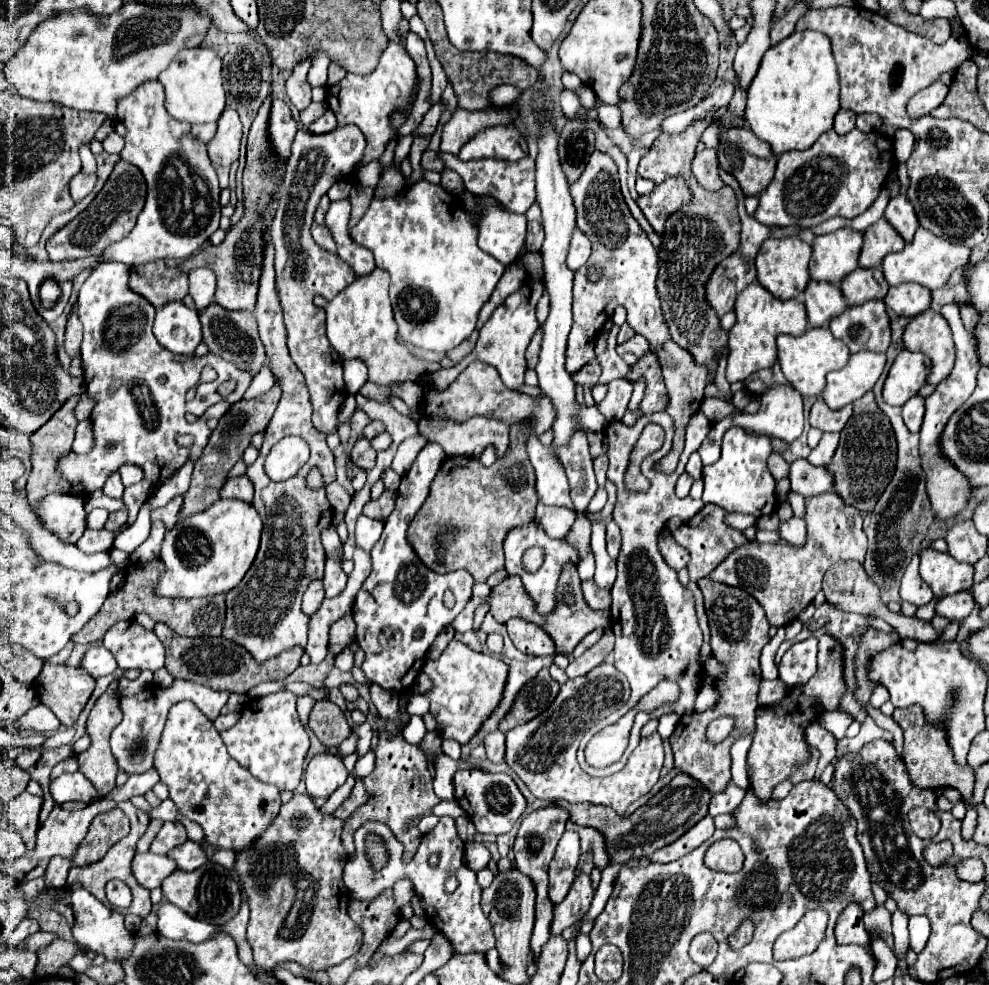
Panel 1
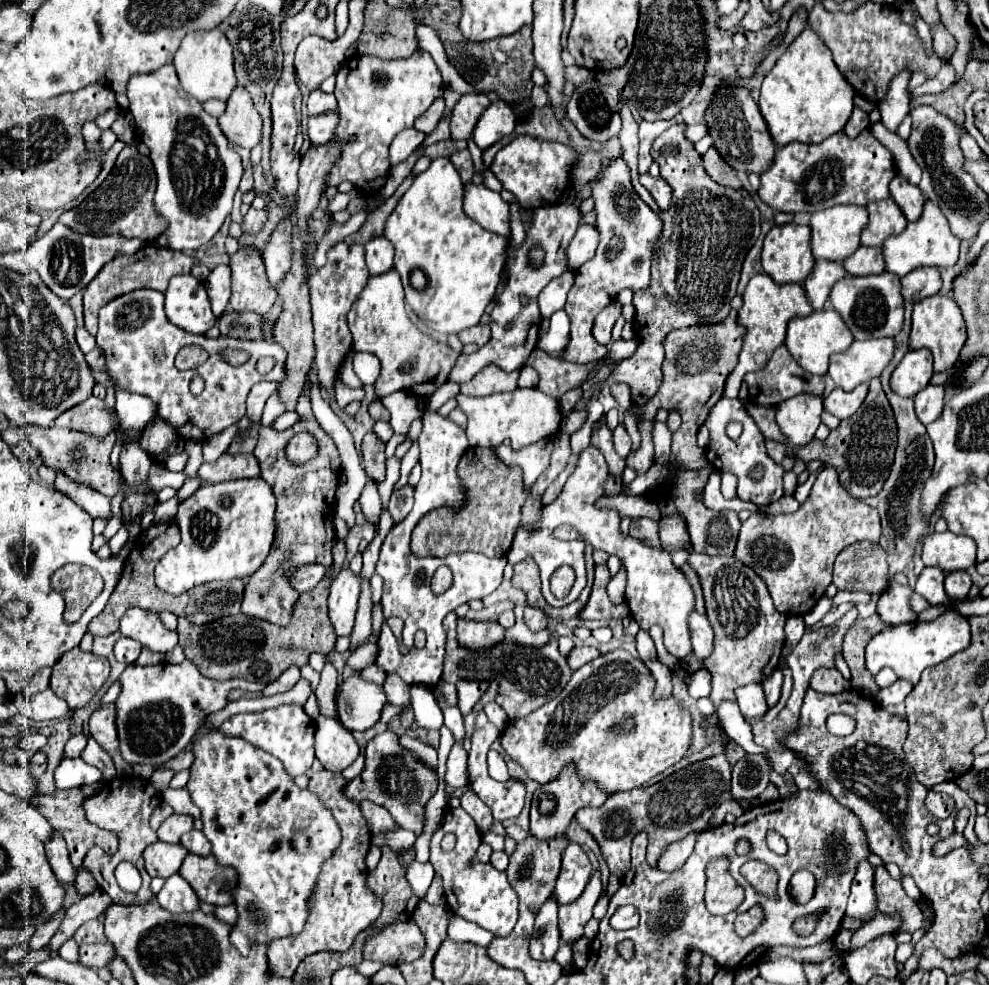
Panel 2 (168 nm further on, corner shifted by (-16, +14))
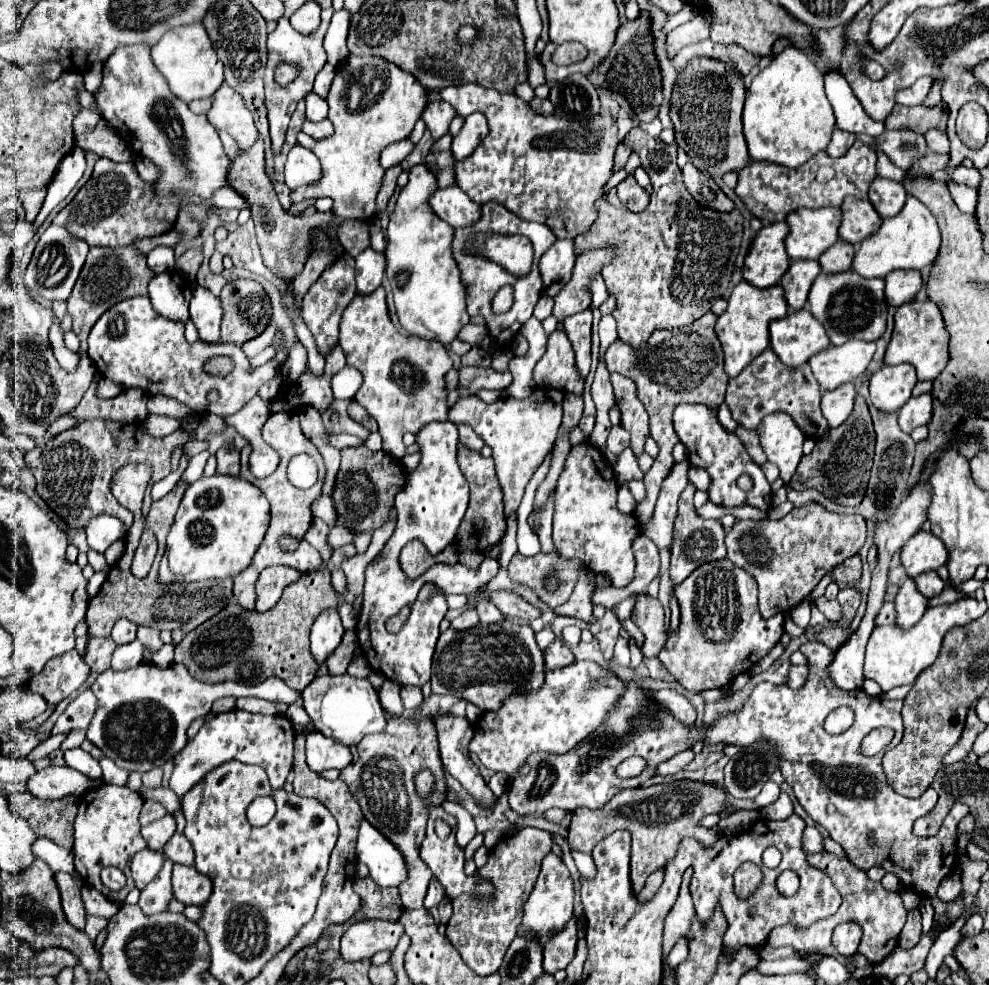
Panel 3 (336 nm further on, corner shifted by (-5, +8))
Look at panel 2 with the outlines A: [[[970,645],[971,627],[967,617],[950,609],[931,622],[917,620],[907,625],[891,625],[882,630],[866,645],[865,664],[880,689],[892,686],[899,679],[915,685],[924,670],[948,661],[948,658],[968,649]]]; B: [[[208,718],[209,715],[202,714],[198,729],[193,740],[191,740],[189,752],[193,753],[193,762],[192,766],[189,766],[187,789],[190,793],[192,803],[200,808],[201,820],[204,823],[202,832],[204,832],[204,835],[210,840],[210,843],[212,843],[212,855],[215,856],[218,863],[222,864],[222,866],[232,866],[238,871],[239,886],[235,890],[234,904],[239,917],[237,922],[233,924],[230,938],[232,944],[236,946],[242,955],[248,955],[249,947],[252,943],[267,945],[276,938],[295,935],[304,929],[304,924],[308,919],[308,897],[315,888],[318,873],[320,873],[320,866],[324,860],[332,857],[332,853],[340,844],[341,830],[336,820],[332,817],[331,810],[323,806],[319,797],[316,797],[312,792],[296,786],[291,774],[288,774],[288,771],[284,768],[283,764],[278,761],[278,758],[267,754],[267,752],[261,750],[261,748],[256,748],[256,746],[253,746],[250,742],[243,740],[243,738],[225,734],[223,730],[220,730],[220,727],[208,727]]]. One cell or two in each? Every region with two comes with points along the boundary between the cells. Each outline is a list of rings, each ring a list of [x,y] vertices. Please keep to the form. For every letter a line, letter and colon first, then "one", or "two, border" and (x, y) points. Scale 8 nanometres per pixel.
A: two, border (874, 675), (885, 665), (899, 678)
B: one

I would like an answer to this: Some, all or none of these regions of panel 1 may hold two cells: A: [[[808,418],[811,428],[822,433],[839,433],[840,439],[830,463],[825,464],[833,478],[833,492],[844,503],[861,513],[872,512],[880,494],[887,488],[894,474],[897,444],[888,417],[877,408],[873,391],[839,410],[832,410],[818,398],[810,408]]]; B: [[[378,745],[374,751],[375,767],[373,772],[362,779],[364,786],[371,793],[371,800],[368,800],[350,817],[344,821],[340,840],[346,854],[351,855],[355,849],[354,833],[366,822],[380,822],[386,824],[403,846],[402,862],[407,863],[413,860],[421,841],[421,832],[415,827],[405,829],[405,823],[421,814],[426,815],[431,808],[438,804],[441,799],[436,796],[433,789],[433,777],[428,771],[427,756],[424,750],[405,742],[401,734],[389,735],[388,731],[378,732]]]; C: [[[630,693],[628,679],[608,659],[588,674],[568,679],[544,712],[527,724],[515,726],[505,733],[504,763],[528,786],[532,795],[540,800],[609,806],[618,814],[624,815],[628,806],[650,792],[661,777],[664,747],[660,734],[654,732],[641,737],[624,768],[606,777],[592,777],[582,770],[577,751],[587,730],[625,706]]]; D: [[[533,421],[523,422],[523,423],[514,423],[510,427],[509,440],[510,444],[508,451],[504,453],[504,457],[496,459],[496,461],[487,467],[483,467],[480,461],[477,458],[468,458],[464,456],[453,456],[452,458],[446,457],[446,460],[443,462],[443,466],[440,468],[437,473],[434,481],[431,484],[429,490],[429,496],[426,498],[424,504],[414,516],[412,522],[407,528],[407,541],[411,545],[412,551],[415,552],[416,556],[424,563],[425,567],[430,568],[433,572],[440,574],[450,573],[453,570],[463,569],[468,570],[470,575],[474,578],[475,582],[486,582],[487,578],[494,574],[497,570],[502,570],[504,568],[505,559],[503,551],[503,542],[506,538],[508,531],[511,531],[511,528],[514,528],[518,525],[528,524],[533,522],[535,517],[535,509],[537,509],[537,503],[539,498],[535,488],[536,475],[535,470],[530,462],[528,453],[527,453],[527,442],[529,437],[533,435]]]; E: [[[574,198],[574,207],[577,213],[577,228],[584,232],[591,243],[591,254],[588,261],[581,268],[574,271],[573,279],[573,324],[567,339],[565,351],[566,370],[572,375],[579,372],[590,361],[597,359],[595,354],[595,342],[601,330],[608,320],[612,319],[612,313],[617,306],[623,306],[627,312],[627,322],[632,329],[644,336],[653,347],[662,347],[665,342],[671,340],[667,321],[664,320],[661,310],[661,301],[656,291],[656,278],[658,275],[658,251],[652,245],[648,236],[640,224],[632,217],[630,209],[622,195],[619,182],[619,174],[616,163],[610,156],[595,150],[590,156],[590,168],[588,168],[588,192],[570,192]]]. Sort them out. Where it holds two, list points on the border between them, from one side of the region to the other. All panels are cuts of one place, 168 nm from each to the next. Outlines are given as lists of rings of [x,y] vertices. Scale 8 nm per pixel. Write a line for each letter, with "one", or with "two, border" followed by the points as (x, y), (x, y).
A: two, border (853, 404), (851, 415), (839, 433)
B: one
C: one
D: one
E: one

